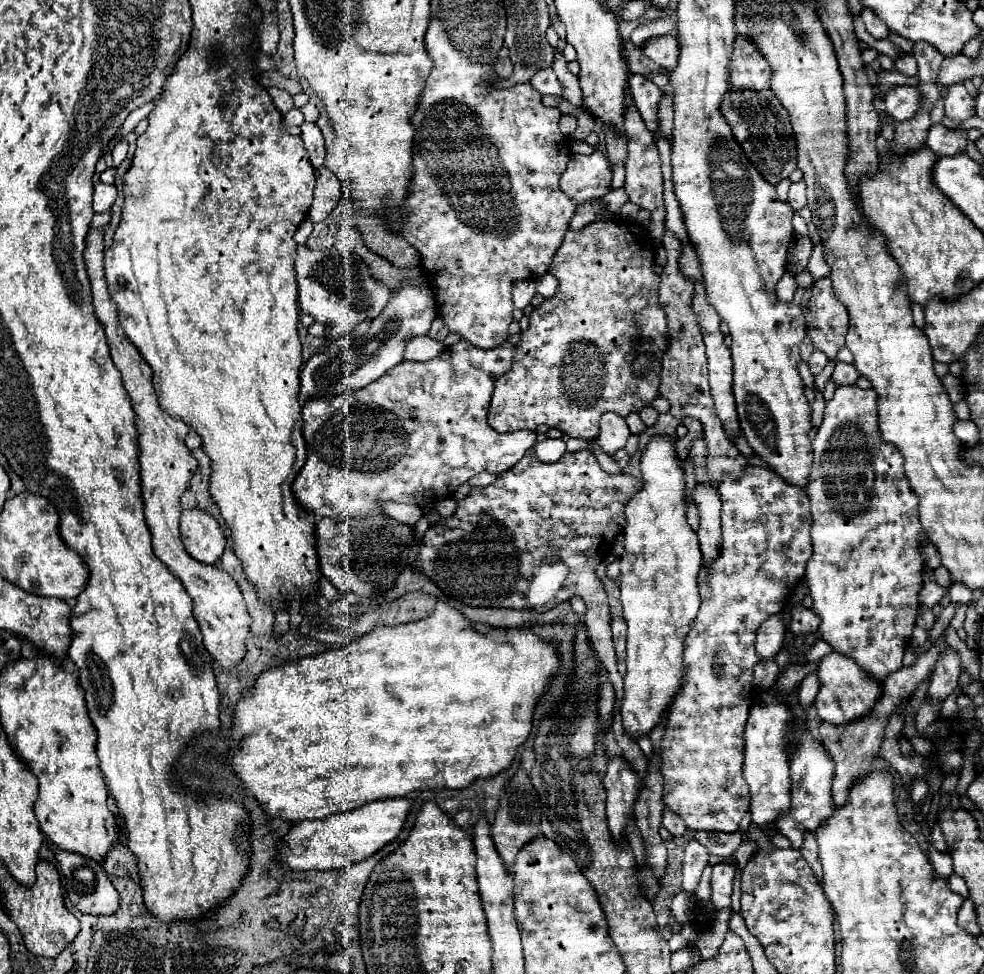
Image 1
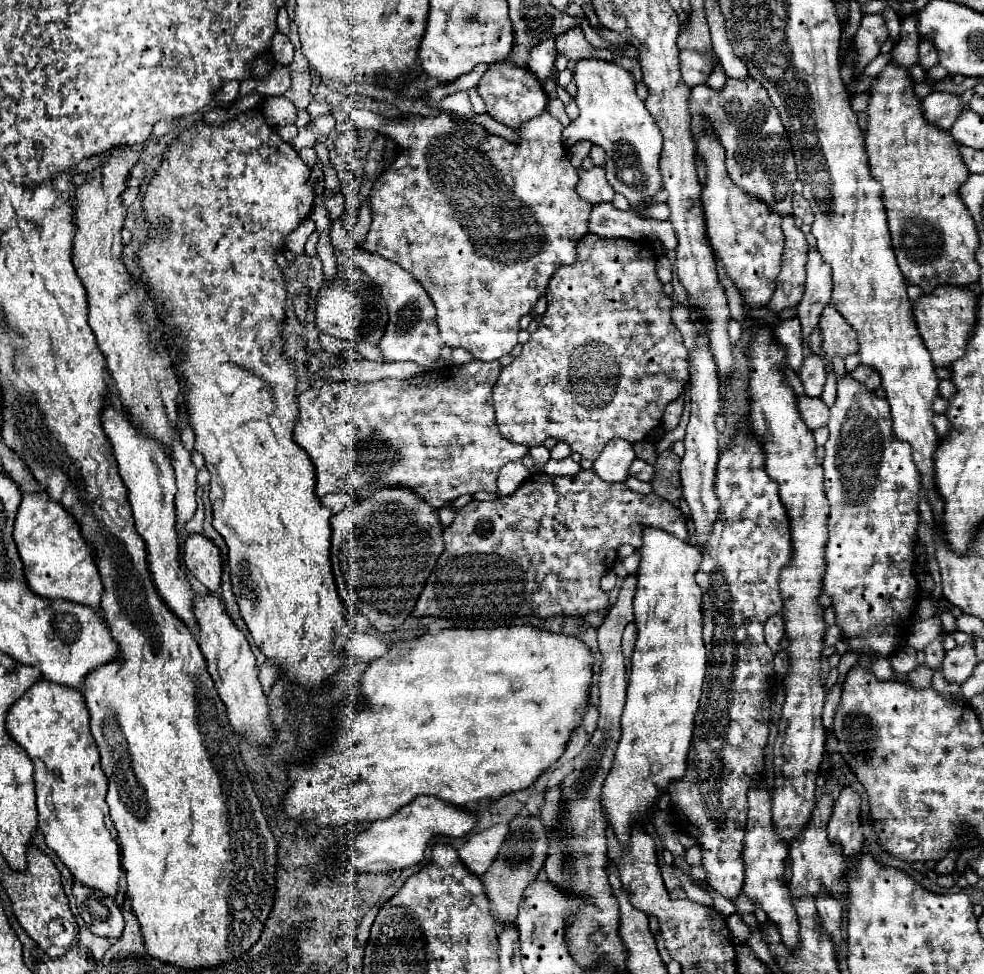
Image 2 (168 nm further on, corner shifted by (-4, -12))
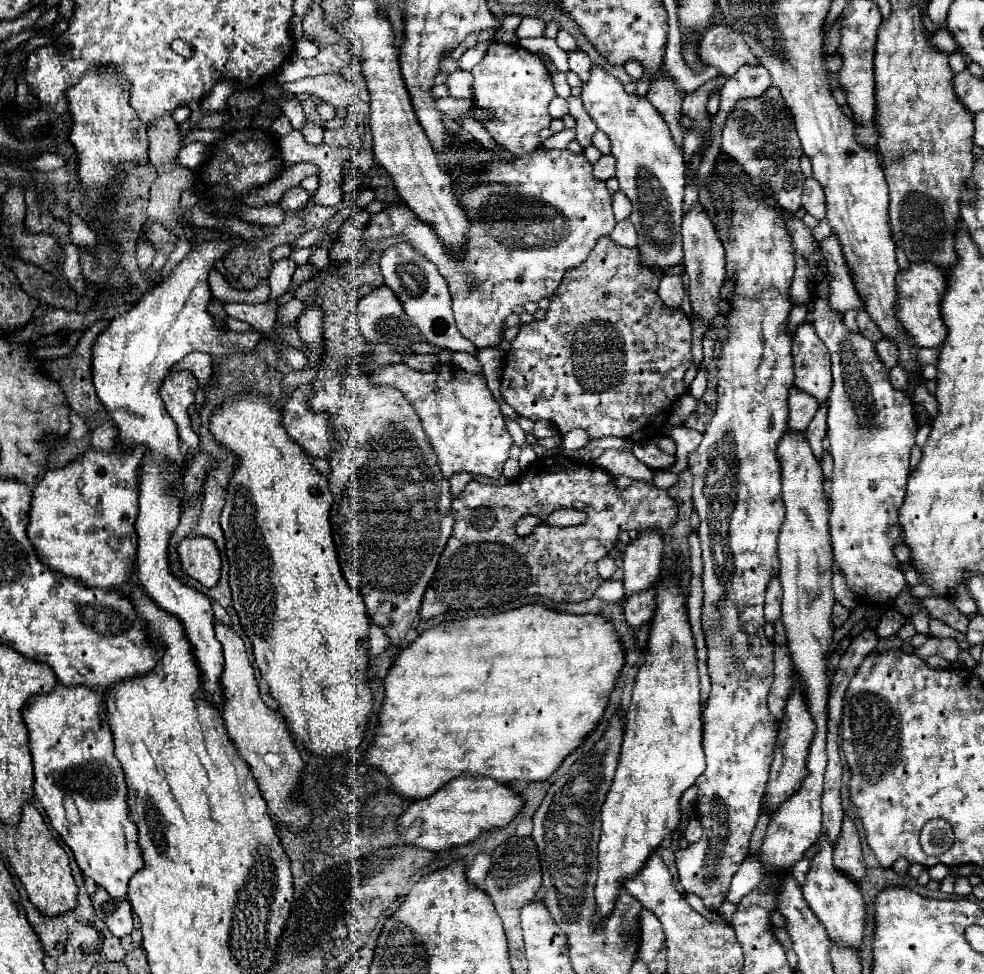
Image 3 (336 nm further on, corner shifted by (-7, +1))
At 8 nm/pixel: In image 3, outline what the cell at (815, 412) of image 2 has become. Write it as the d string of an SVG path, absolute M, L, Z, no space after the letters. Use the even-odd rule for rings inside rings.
M792 388L788 404L790 404L790 424L788 424L788 430L804 432L808 428L808 424L812 422L816 410L818 410L818 402L812 396L808 396L806 392L802 392L798 388Z

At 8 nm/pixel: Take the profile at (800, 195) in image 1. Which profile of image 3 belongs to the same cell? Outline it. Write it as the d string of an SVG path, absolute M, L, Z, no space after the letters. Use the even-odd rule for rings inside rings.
M808 178L804 184L802 204L804 204L804 210L818 220L822 220L826 216L826 198L824 198L822 186L814 178Z

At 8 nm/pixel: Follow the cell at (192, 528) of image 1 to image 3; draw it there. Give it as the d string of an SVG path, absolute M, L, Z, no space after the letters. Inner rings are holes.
M184 538L178 546L182 572L206 588L212 588L220 578L220 554L210 538Z

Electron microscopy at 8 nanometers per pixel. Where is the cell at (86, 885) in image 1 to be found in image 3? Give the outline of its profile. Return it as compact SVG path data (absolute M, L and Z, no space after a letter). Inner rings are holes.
M98 888L96 894L92 896L92 904L94 904L94 910L96 910L98 918L102 918L106 922L106 926L110 928L110 932L114 936L124 938L124 936L132 934L134 918L132 918L130 902L114 900L108 892Z

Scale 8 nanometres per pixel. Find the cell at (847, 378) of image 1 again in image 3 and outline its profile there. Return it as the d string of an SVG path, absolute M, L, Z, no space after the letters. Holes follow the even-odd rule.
M882 338L880 342L876 342L876 352L888 368L894 368L898 364L898 346L892 340Z

